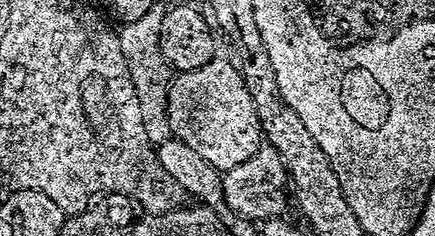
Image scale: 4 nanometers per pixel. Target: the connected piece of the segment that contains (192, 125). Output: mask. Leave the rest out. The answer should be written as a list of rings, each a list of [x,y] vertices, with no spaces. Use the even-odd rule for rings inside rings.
[[[218,54],[203,66],[178,71],[175,80],[181,84],[174,83],[171,88],[171,120],[189,132],[185,133],[188,139],[202,149],[205,157],[244,158],[250,156],[254,148],[261,147],[260,114],[245,83],[244,71],[238,65],[236,68],[231,61],[224,60],[224,55]],[[209,148],[213,148],[214,153]]]

